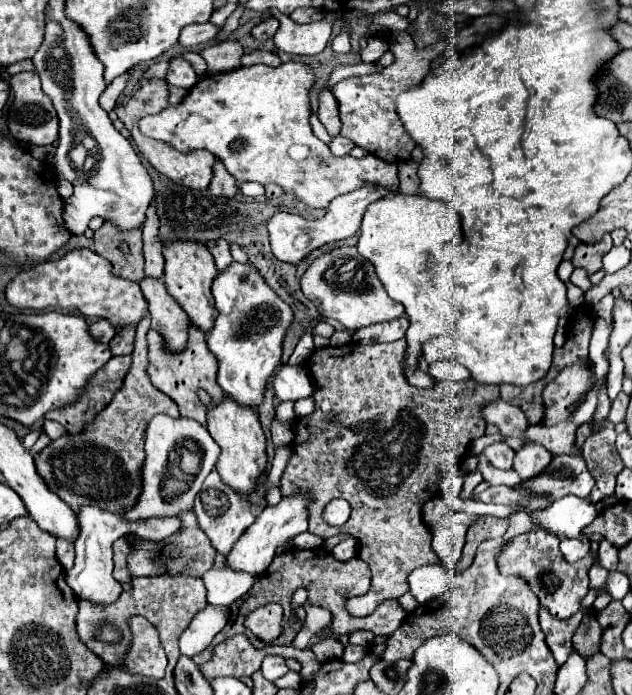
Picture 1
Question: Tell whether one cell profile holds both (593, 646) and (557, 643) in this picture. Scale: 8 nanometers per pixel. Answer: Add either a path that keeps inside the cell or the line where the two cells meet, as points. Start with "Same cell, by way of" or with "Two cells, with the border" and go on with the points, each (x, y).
Two cells, with the border (573, 651), (573, 635), (576, 633), (576, 630), (580, 627), (580, 624), (583, 623), (583, 619), (586, 617), (587, 614)

